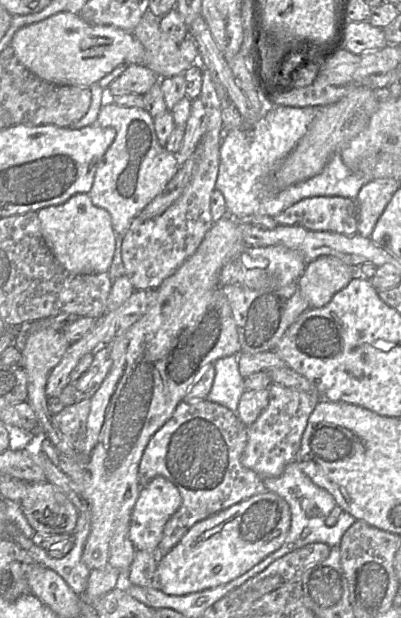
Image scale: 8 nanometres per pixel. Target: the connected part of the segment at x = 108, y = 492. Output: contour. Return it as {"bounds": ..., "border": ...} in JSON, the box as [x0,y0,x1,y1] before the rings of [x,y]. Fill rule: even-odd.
{"bounds":[58,214,246,570],"border":[[[229,214],[213,224],[211,229],[206,233],[204,239],[200,243],[199,247],[193,255],[191,255],[184,263],[168,278],[166,278],[162,284],[155,289],[156,296],[155,301],[146,311],[146,313],[130,326],[121,336],[117,337],[107,347],[110,350],[110,354],[113,360],[112,367],[107,374],[106,378],[102,382],[99,389],[95,392],[91,399],[90,413],[86,426],[85,444],[82,451],[78,452],[77,461],[68,458],[65,455],[59,453],[59,465],[58,468],[67,474],[78,486],[80,486],[81,492],[89,504],[90,509],[90,533],[83,550],[83,561],[90,570],[100,569],[108,565],[111,542],[115,536],[122,530],[129,530],[131,521],[131,515],[138,499],[141,486],[139,481],[139,465],[143,455],[143,452],[150,440],[150,438],[165,424],[165,422],[172,416],[177,405],[182,402],[198,377],[199,373],[208,364],[213,364],[220,358],[236,355],[241,352],[241,346],[239,342],[239,336],[237,331],[236,322],[233,316],[232,309],[228,303],[227,298],[224,296],[221,287],[219,285],[219,274],[222,267],[230,260],[235,258],[242,250],[246,248],[240,233],[239,221],[230,216]]]}

